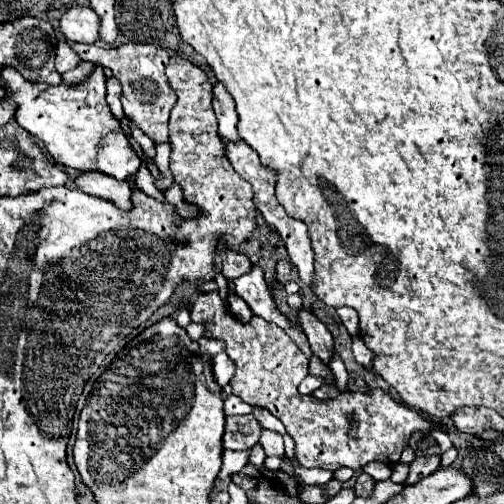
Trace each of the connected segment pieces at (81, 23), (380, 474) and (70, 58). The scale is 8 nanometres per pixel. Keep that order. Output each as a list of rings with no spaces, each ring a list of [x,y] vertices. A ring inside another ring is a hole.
[[[71,6],[59,20],[67,40],[79,44],[95,44],[99,40],[99,16],[87,6]]]
[[[369,462],[369,464],[363,468],[363,472],[369,474],[371,478],[375,478],[375,480],[389,480],[391,468],[385,466],[383,462]]]
[[[59,42],[57,44],[57,56],[55,56],[55,70],[59,74],[65,74],[67,70],[75,68],[77,64],[79,64],[79,58],[77,58],[77,54],[73,54],[73,50],[69,48],[69,44]]]

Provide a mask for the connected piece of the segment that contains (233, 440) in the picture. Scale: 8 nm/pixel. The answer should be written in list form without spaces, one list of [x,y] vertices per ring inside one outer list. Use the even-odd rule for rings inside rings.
[[[253,414],[227,416],[225,418],[223,448],[229,448],[229,450],[251,448],[257,444],[259,434],[261,434],[261,424],[255,420]]]

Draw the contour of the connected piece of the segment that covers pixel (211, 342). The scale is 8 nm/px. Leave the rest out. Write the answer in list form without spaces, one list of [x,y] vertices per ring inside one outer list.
[[[201,337],[198,340],[199,352],[201,354],[208,354],[215,356],[224,351],[225,344],[221,340],[215,340],[210,338]]]

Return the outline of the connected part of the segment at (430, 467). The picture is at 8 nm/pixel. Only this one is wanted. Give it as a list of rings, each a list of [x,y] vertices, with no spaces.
[[[415,458],[411,462],[411,466],[409,466],[409,476],[403,482],[403,486],[409,486],[409,484],[419,482],[421,478],[433,474],[437,468],[439,468],[439,458]]]

